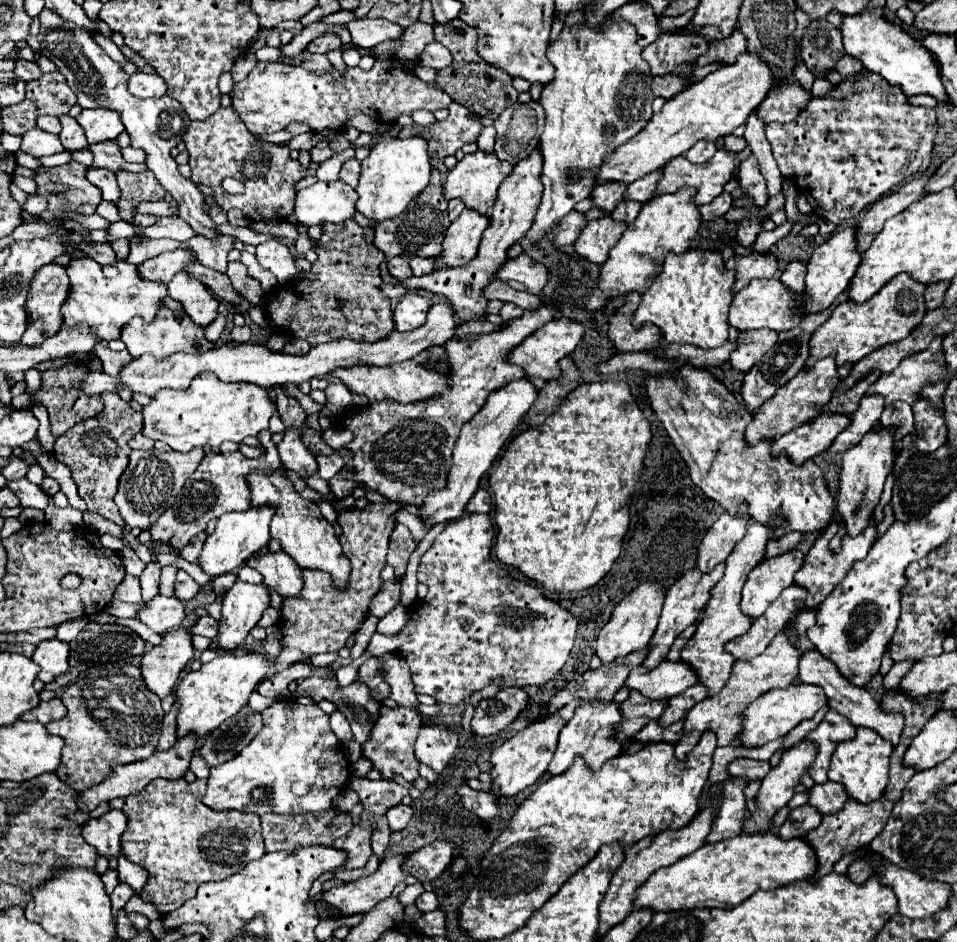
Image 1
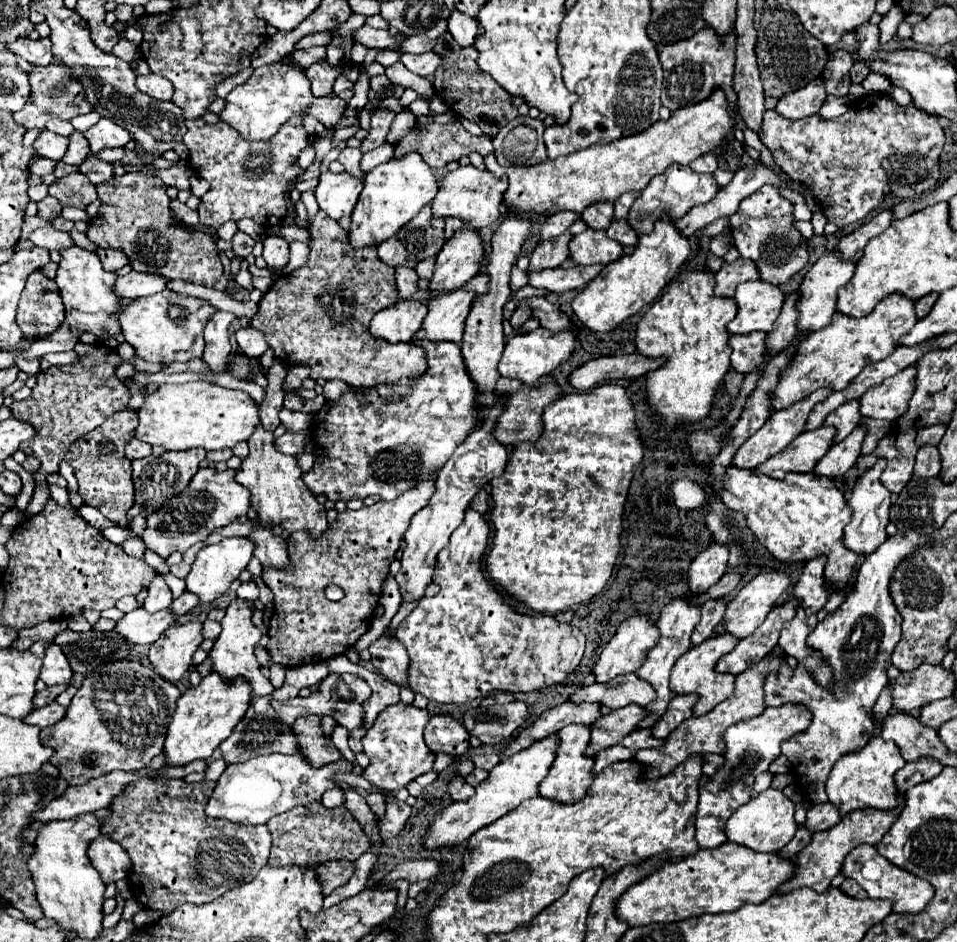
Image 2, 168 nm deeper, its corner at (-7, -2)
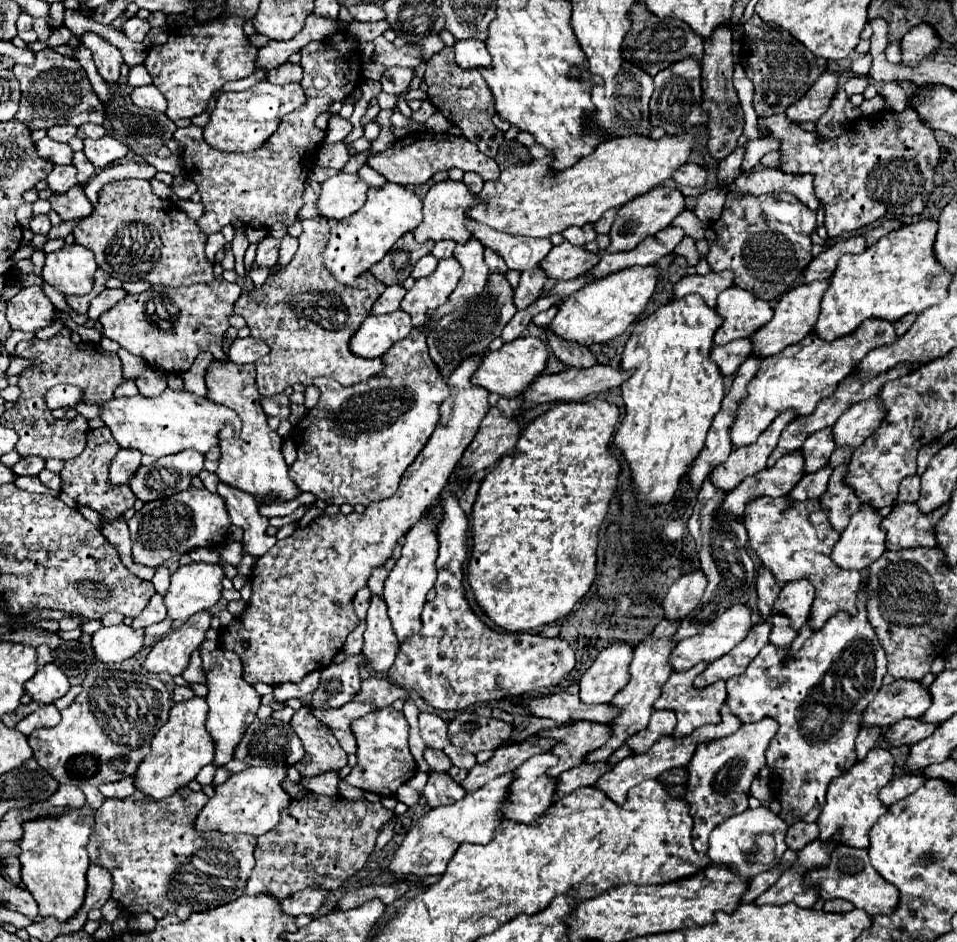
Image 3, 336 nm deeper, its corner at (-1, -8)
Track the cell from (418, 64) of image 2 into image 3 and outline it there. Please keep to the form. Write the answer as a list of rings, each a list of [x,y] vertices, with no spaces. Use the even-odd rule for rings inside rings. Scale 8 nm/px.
[[[389,67],[381,77],[383,91],[391,95],[401,95],[409,87],[413,77],[415,77],[413,67]]]

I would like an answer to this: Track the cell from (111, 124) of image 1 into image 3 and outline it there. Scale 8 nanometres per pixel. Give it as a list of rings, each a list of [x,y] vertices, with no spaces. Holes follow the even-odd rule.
[[[105,135],[101,139],[87,137],[87,139],[83,139],[83,145],[85,145],[83,153],[95,167],[107,167],[109,163],[119,161],[129,153],[127,145],[123,145],[121,141],[117,141],[115,137],[109,137],[109,135]]]

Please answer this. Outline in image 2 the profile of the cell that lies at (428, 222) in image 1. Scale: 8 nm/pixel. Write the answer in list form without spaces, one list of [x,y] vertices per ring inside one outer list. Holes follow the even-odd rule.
[[[431,205],[423,207],[423,211],[407,223],[395,237],[383,241],[377,247],[379,259],[389,267],[415,267],[419,261],[433,257],[441,251],[445,243],[445,219],[435,219],[431,213]]]

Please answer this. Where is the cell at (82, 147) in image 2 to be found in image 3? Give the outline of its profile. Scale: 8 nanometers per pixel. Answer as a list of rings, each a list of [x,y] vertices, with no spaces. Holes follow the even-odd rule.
[[[55,165],[47,177],[47,183],[49,183],[49,189],[57,193],[71,189],[73,185],[77,185],[75,165]]]

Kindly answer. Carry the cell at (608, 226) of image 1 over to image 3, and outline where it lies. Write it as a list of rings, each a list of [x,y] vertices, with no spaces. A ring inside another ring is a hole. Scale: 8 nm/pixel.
[[[563,241],[561,245],[549,251],[549,255],[541,261],[541,267],[547,269],[549,277],[567,281],[583,275],[587,269],[597,265],[599,259],[601,257],[597,253],[591,253],[577,245],[569,245],[569,241]]]

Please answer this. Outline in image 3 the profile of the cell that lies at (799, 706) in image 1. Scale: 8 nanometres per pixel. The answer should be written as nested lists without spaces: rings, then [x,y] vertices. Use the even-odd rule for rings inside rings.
[[[765,717],[757,723],[745,723],[741,729],[729,737],[705,741],[697,747],[691,763],[687,765],[689,771],[689,783],[687,783],[687,795],[691,817],[693,817],[693,847],[699,853],[707,853],[709,849],[709,833],[713,827],[717,827],[721,821],[735,813],[743,813],[747,809],[749,799],[749,787],[753,779],[759,775],[759,771],[767,765],[765,751],[769,747],[769,741],[777,733],[777,721],[771,717]]]

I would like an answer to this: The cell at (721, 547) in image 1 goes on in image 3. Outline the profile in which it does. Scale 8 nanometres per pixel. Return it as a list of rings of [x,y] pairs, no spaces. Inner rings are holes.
[[[701,569],[679,577],[663,599],[665,617],[683,619],[687,613],[691,613],[691,609],[701,601],[705,593],[705,585],[707,585],[707,577]]]

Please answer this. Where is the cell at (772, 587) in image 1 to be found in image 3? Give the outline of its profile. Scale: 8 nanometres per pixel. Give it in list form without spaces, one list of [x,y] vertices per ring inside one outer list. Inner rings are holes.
[[[733,605],[721,617],[711,621],[697,637],[679,641],[671,653],[671,663],[673,663],[675,671],[685,671],[685,669],[697,665],[699,661],[711,663],[711,661],[723,657],[725,653],[729,653],[735,645],[739,645],[739,641],[747,637],[749,629],[751,629],[751,607],[749,605]]]

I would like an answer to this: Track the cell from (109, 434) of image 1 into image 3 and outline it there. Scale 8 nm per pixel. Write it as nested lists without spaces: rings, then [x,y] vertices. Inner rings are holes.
[[[99,427],[87,433],[87,447],[81,455],[65,461],[65,469],[61,471],[61,491],[73,497],[79,505],[91,507],[97,513],[103,513],[107,521],[119,519],[127,509],[133,507],[137,497],[127,485],[113,485],[109,481],[109,465],[113,457],[119,453],[119,445],[113,439],[113,433],[107,427]]]

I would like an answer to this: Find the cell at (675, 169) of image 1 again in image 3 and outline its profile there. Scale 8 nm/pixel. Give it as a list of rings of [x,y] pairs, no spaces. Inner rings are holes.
[[[657,187],[653,191],[647,191],[645,195],[639,195],[637,199],[629,201],[619,209],[619,219],[615,219],[609,237],[611,237],[611,247],[607,251],[629,251],[637,247],[645,237],[665,229],[671,225],[671,221],[685,209],[685,195],[679,189],[673,187]]]

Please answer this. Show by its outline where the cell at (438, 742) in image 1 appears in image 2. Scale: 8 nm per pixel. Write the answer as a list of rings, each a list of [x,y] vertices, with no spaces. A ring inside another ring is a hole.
[[[433,715],[425,727],[425,743],[427,747],[437,753],[437,751],[445,751],[445,753],[453,753],[453,755],[463,755],[469,749],[469,733],[465,731],[465,727],[453,719],[451,715]]]

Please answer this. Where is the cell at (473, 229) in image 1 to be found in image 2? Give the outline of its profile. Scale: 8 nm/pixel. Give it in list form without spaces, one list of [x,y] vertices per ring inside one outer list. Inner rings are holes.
[[[467,225],[457,231],[437,255],[435,273],[429,281],[429,297],[463,287],[479,273],[479,259],[483,253],[483,241],[477,231]]]

